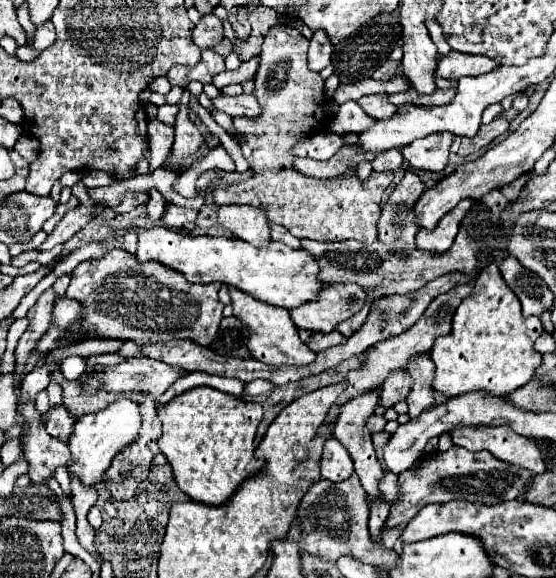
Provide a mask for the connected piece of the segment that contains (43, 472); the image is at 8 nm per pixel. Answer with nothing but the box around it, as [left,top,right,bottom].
[17,389,69,485]

